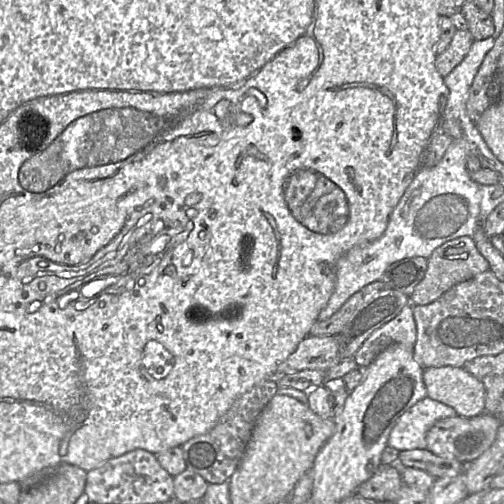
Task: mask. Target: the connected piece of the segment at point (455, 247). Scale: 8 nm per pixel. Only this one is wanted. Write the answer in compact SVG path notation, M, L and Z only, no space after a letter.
M463 236L450 240L437 247L427 259L425 276L410 295L410 303L418 306L430 304L453 286L486 272L489 268L487 260L478 251L472 237Z

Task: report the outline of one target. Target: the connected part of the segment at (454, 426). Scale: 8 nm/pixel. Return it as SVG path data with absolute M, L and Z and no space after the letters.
M482 413L472 418L453 416L436 422L426 434L426 449L438 456L453 458L469 464L480 457L494 442L500 420L496 416Z

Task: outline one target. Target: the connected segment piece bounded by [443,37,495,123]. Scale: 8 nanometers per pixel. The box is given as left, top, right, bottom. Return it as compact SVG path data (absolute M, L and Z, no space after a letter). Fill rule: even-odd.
M494 37L474 41L463 61L444 78L449 90L444 118L458 120L466 113L466 104L473 80L495 42Z

